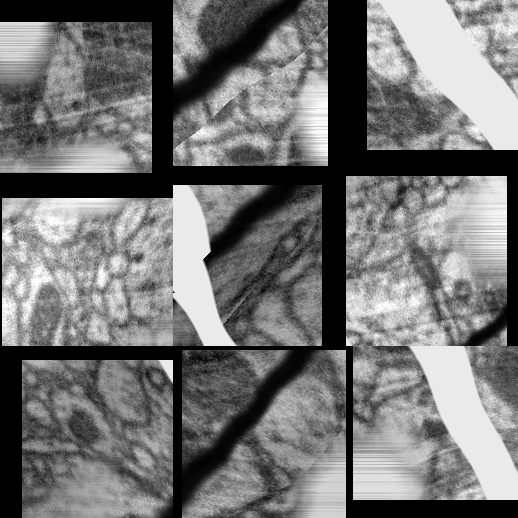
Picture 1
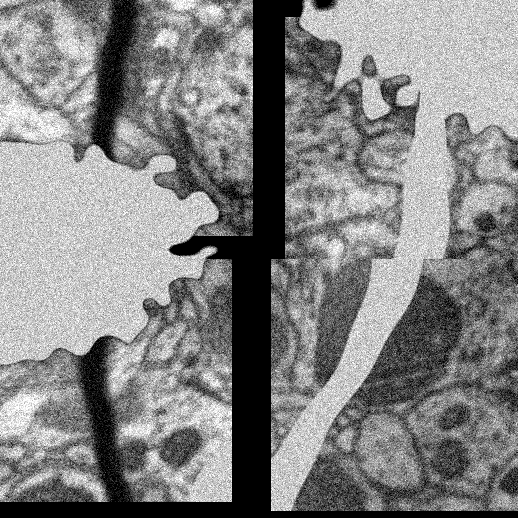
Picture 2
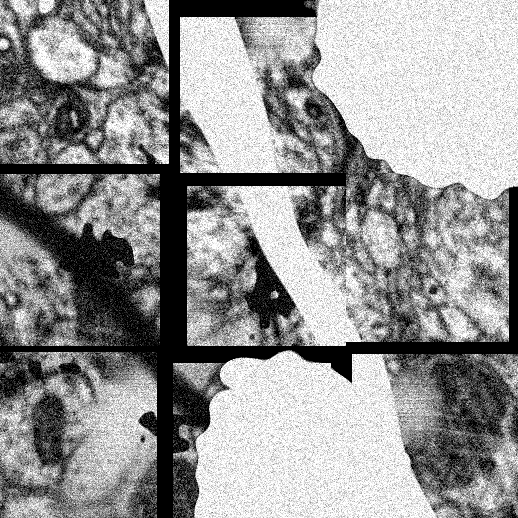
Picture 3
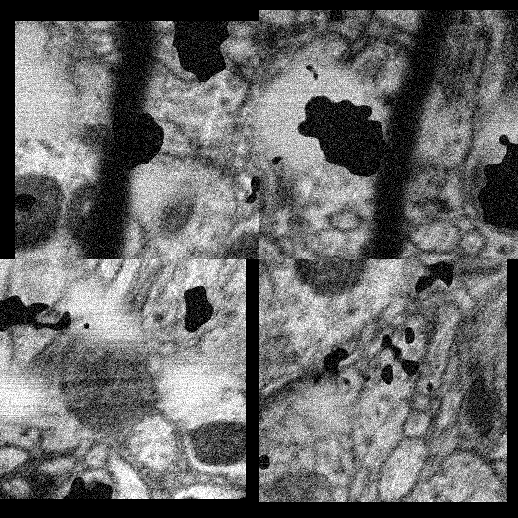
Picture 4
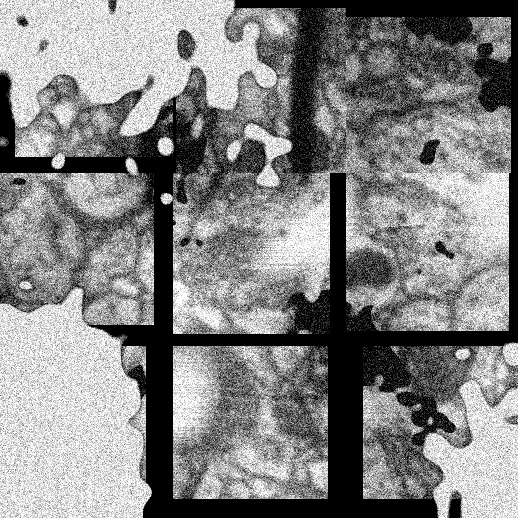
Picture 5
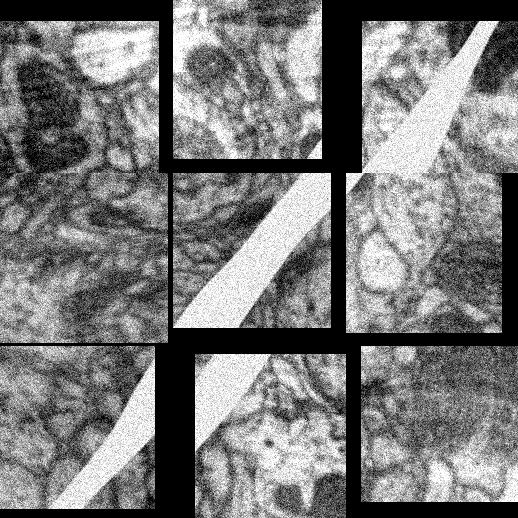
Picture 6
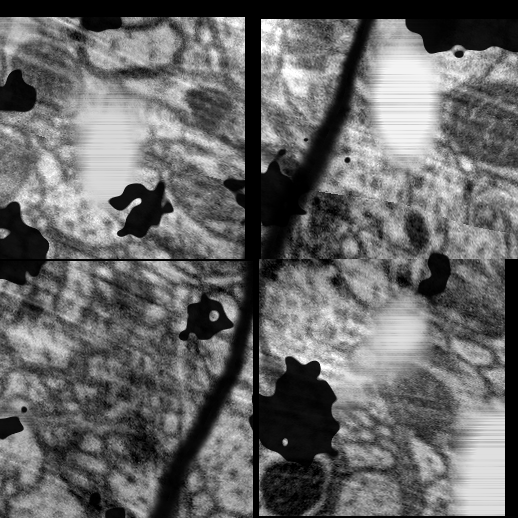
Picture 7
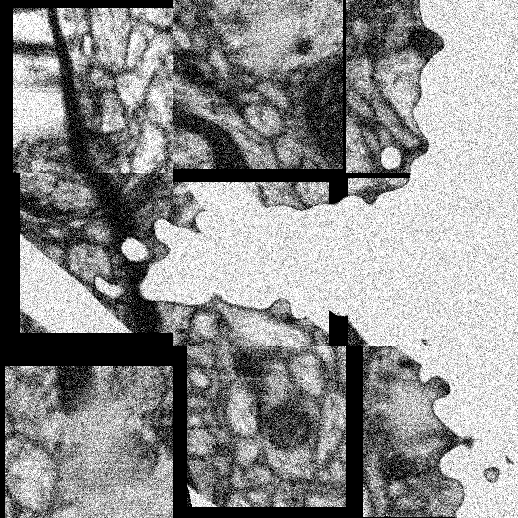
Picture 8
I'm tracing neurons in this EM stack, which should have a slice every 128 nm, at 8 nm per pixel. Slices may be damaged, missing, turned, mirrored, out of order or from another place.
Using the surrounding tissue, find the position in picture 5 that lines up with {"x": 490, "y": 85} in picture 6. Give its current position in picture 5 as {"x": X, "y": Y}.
{"x": 435, "y": 392}

